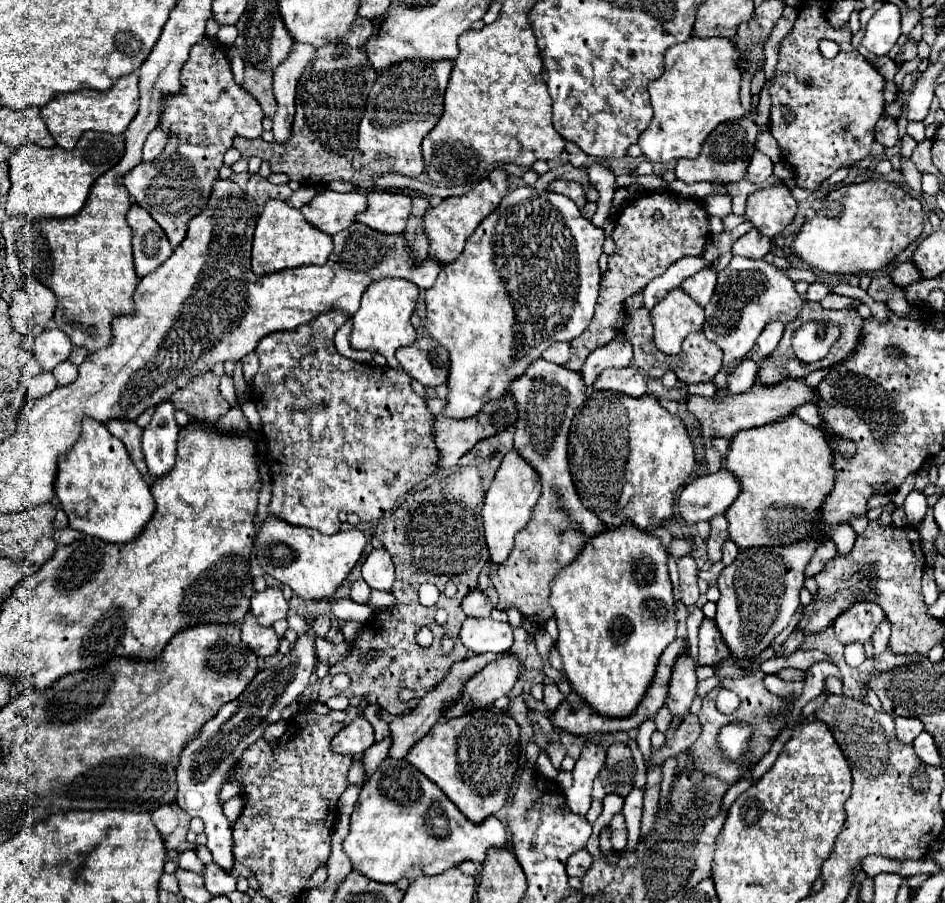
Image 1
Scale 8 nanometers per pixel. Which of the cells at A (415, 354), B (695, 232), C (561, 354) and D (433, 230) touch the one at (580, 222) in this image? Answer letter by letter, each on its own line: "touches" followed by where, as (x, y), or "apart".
A: touches (446, 352)
B: touches (594, 311)
C: touches (554, 343)
D: touches (475, 229)

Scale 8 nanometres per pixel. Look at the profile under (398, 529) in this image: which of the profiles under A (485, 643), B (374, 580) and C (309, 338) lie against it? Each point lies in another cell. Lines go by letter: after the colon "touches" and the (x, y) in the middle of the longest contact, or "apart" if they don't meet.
A: touches (460, 637)
B: touches (393, 565)
C: touches (394, 505)

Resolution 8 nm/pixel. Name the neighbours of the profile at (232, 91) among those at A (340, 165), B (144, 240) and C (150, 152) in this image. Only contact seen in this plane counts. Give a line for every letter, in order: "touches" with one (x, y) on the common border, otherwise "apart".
A: touches (244, 137)
B: touches (155, 221)
C: touches (163, 148)

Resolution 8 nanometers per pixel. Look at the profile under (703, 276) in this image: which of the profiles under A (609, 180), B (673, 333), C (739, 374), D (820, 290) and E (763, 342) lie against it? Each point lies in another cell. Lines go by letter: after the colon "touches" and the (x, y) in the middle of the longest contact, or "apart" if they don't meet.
A: apart
B: touches (691, 298)
C: apart
D: apart
E: apart

